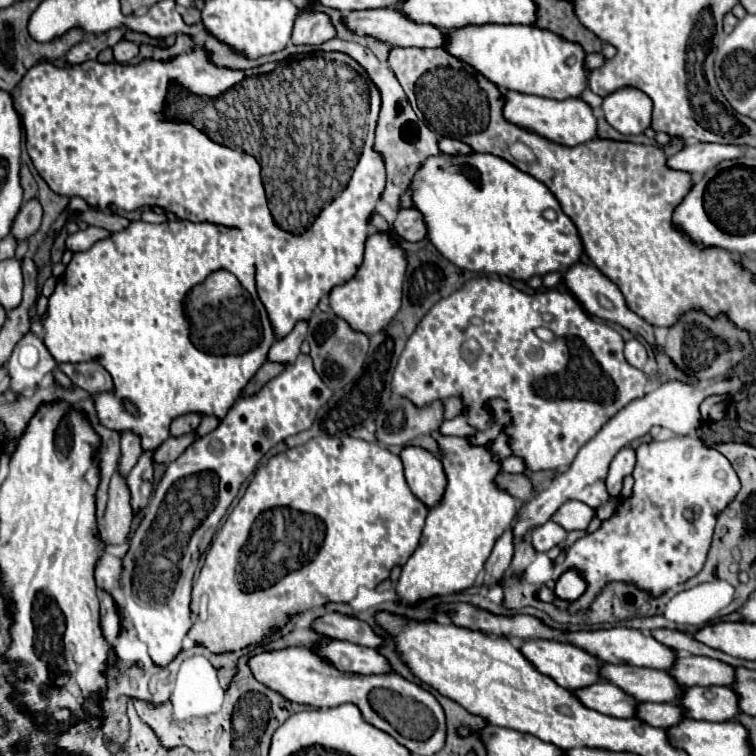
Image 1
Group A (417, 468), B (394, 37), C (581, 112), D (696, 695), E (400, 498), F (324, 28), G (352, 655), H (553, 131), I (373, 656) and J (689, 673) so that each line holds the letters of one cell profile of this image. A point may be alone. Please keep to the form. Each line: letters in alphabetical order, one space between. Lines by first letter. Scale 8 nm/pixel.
A
B
C H
D
E
F
G I
J

